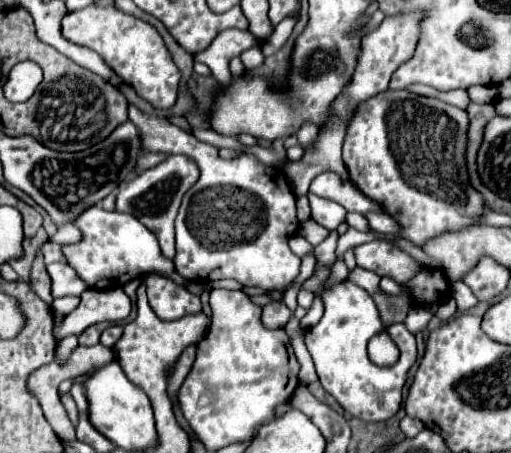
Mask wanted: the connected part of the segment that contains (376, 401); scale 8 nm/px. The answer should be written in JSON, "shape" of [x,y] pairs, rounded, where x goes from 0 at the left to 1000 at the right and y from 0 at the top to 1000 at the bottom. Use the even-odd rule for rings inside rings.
{"shape":[[[667,620],[644,642],[628,647],[628,660],[636,673],[636,691],[616,722],[597,731],[593,748],[616,801],[616,815],[624,815],[632,859],[644,863],[679,912],[714,934],[765,925],[785,898],[796,823],[816,797],[812,740],[804,740],[793,726],[793,717],[753,722],[718,642],[683,620]],[[750,731],[761,735],[765,748],[777,753],[785,770],[785,788],[769,810],[730,806],[726,792],[718,788],[718,753]]]}

